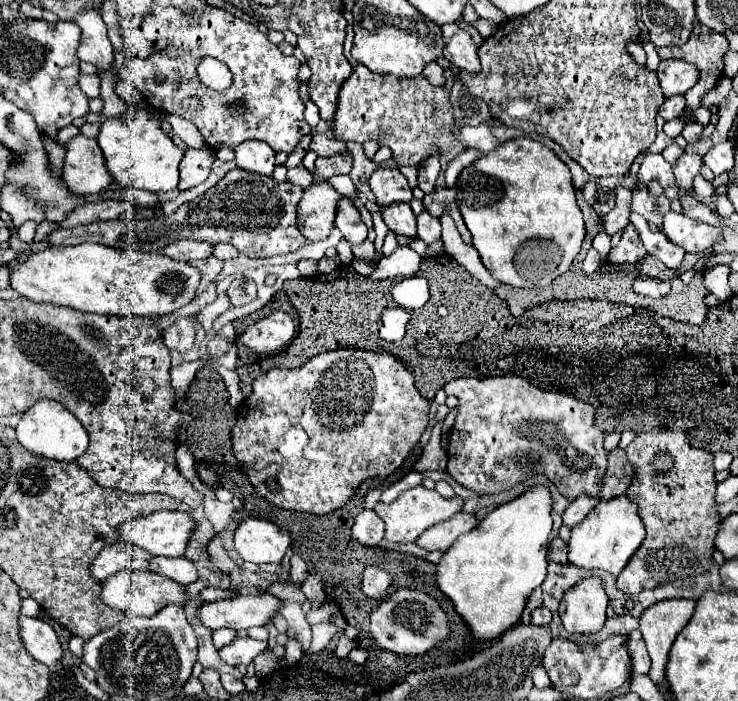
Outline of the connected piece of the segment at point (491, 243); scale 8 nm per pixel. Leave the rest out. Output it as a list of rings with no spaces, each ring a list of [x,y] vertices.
[[[510,139],[468,165],[456,181],[456,205],[472,233],[472,245],[480,253],[490,275],[510,287],[546,287],[568,271],[580,253],[586,229],[568,167],[540,141]]]

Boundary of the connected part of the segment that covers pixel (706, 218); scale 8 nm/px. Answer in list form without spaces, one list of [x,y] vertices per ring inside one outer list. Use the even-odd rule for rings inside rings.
[[[680,197],[680,203],[682,203],[682,213],[688,215],[690,219],[698,219],[698,221],[704,221],[704,223],[712,223],[712,225],[720,225],[720,217],[716,217],[706,205],[698,203],[694,197]]]

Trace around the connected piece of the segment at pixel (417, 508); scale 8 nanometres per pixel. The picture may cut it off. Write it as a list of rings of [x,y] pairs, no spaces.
[[[422,485],[400,493],[390,505],[384,505],[384,503],[376,503],[374,505],[374,513],[386,523],[386,535],[384,535],[384,539],[386,541],[394,541],[394,543],[416,541],[418,533],[422,533],[430,525],[436,525],[436,523],[452,517],[458,511],[462,511],[462,499],[460,497],[444,499],[436,491],[430,491],[430,489],[422,487]]]

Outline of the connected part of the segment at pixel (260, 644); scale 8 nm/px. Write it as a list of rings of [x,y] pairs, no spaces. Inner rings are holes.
[[[236,637],[236,641],[232,641],[230,645],[226,645],[224,649],[220,649],[220,657],[224,663],[228,665],[250,665],[254,661],[254,657],[262,651],[266,651],[266,641],[256,641],[250,637]]]

